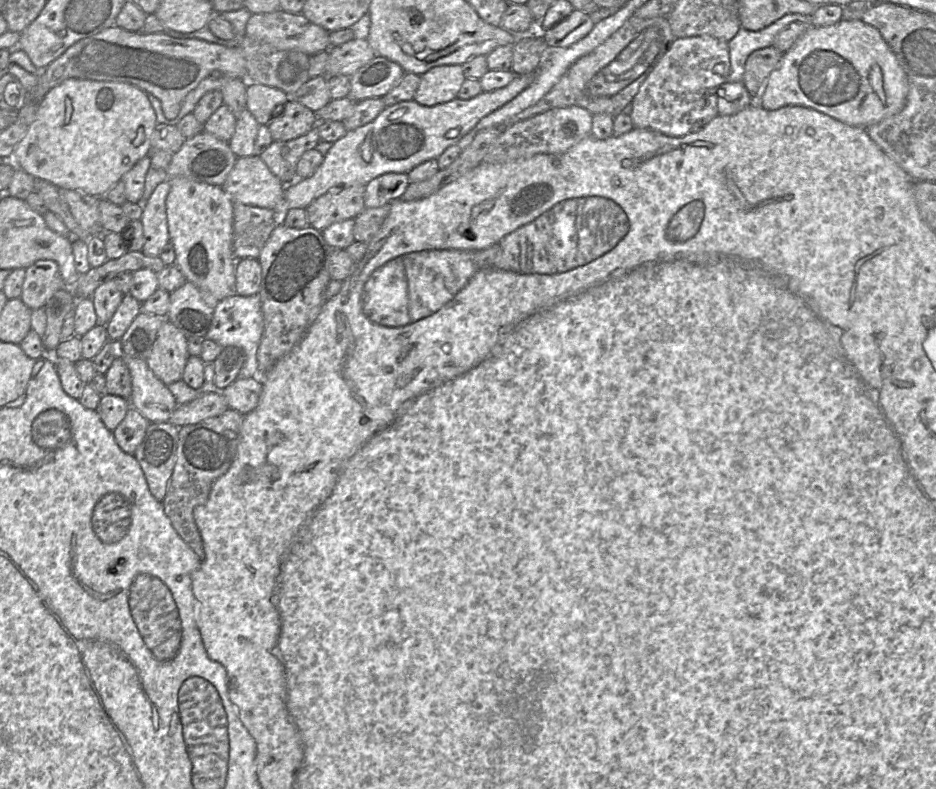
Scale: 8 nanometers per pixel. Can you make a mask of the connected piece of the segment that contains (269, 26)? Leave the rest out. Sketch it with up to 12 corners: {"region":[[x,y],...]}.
{"region":[[302,13],[252,14],[246,36],[309,56],[329,33]]}

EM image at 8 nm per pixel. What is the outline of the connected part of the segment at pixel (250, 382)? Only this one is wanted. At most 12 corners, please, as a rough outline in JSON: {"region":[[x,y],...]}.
{"region":[[260,377],[237,378],[219,391],[246,415],[258,405]]}

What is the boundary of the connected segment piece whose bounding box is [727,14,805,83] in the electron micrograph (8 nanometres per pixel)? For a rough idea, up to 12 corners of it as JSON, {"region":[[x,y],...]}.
{"region":[[787,14],[760,31],[741,26],[728,42],[728,83],[742,82],[754,51],[773,46],[777,34],[805,19]]}

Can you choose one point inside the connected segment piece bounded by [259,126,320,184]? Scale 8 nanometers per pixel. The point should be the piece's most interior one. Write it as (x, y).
(281, 157)

